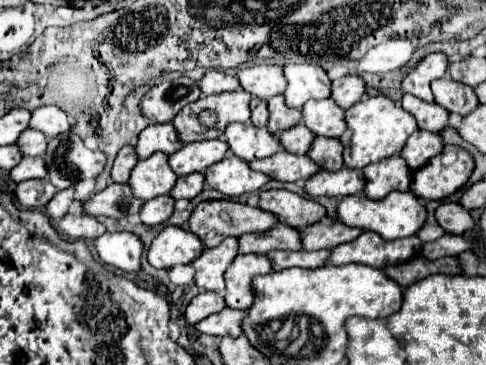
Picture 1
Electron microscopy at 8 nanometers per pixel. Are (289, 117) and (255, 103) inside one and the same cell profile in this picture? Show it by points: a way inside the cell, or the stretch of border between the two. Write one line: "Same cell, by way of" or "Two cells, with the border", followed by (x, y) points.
Two cells, with the border (267, 101), (267, 107), (270, 113), (267, 127)

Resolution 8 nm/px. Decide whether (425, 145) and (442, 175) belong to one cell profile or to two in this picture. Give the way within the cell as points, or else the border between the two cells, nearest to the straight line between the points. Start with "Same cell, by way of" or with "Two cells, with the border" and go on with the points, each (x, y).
Two cells, with the border (413, 171), (422, 168), (434, 156), (441, 154), (445, 145)

